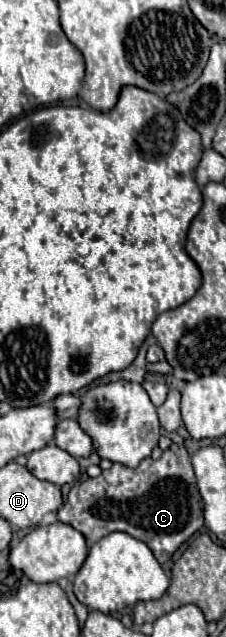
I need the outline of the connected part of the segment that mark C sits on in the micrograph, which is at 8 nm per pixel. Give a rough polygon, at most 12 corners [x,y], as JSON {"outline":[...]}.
{"outline":[[191,456],[75,484],[57,518],[163,564],[203,526]]}

